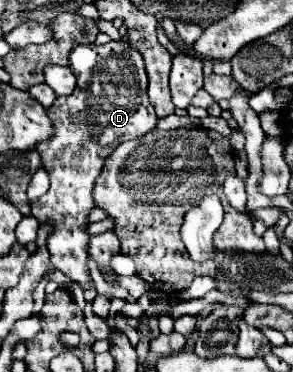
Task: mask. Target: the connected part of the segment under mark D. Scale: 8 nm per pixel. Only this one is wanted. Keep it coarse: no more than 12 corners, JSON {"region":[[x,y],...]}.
{"region":[[126,41],[78,45],[78,85],[36,147],[54,269],[84,287],[94,181],[152,131],[144,61]]}

